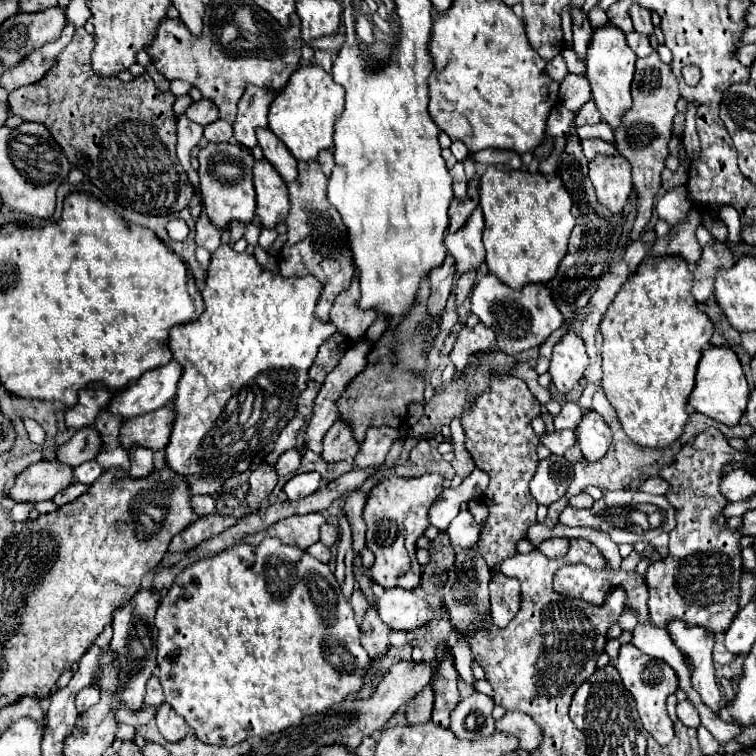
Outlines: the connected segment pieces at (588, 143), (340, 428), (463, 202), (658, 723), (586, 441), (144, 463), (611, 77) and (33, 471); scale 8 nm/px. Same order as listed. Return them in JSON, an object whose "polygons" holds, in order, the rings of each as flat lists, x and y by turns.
{"polygons":[[[587,138,581,140,583,146,583,154,591,160,595,154,615,154,615,146,611,142,605,142,601,138]],[[337,420,337,424,333,424,323,438,323,452,321,452,323,460,353,462,357,452,359,452,359,444,357,440,353,440,353,432,349,432,349,428,345,428,341,420]],[[469,186,469,192,465,198,453,198,453,204,449,208,449,232,457,232,465,220,469,218,469,214,477,208,479,204,479,198,477,198,477,192,473,186]],[[623,644,621,650,619,650,619,656,613,660,613,664,619,670,619,676,621,676,623,686,633,694,633,698,637,702,637,712,639,712,639,718,641,718,643,728,661,746,667,746,673,740,673,736,675,736,673,722,671,722,671,718,667,714,667,706,665,706,667,696,677,692,677,676,673,672,673,668,667,666,663,660,657,660,657,658,651,658,651,656,643,654,633,644]],[[585,412,575,432,577,432,577,444,585,460,597,462,607,454,613,434,607,422,597,412]],[[133,448,129,456,131,456,131,470,129,470,131,476,139,478,153,472,153,452,149,452,149,448]],[[607,22,601,28,593,30,589,48,587,48,587,78,591,82,593,100,601,112,601,120,605,120,611,128,621,124,621,114,625,114,631,106,631,80,635,72,635,52,627,46,625,32,619,30,615,24]],[[39,460,25,468,9,490,15,502,41,502,53,500,53,496,75,482,73,468,61,464,59,460]]]}

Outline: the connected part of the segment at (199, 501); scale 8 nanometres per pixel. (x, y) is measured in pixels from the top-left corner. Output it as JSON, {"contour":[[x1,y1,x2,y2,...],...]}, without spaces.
{"contour":[[209,494,193,496,193,508,195,508,197,516,209,516,215,512,215,498]]}

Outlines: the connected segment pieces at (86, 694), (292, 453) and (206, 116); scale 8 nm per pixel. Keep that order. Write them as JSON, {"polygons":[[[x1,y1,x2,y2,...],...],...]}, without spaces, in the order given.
{"polygons":[[[87,686,83,688,79,694,77,694,77,700,75,700,75,706,77,706,77,712,85,712,87,708,91,708,93,704,97,704,97,700,101,698,99,690,95,686]],[[293,448,279,456,275,468,277,468,279,476,287,476,287,474,293,474,299,468,299,464,301,464,301,452,297,448]],[[205,98,193,102,193,104,187,108,185,114,187,114,189,120,193,120,193,122,197,122,197,124,201,124,201,126,211,124,213,120,219,118,219,110,217,110,217,106,213,104,213,100,205,100]]]}

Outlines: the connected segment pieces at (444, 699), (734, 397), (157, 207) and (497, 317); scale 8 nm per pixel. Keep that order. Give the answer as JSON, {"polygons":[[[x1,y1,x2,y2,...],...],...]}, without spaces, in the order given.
{"polygons":[[[449,652,443,654,439,660,435,682,431,684,435,692,435,708,433,708,433,722,441,728,449,728,449,714,459,702,459,690,457,690,457,670,453,666,453,660]],[[723,346,705,348,703,356,699,360,699,368,697,368,695,388,689,394,691,408,721,424,735,426,735,424,739,424,741,416,745,414,749,394,751,394,751,390,749,390,749,384,747,384,747,378,743,374,737,354,731,348,723,348]],[[77,28,73,40,65,46,65,52,57,56,57,64,37,82,25,88,17,88,9,92,11,112,19,114,25,122,43,122,51,136,61,144,73,168,81,170,89,180,105,192,115,204,151,216,169,216,185,206,189,206,195,190,187,180,181,162,175,156,175,114,173,102,175,96,169,90,159,90,155,82,143,74,133,78,131,82,123,82,119,78,103,80,93,72,91,52,93,52,93,36,85,32,85,28]],[[487,274,477,280,471,294,471,312,479,316,483,324,497,332,497,340,507,340,505,348,501,346,505,354,519,354,523,350,539,346,565,320,563,314,557,310,547,284,535,284,525,286,521,290,513,290,507,284,501,284,501,280,497,280,497,276,493,274]]]}

